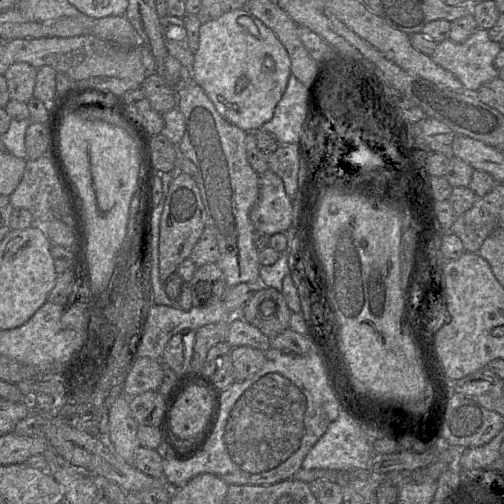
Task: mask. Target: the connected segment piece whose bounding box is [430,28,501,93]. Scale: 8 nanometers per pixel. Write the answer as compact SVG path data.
M478 28L463 43L454 43L449 38L437 43L432 60L451 72L464 86L465 91L476 93L481 86L498 77L494 60L501 51L500 43L492 41L488 30Z

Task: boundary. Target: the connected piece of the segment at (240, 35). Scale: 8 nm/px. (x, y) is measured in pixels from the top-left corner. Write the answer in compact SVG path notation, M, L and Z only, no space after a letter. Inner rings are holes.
M241 8L201 24L199 45L190 71L193 81L204 90L225 120L245 132L255 132L273 117L291 75L291 62L274 32L246 8Z

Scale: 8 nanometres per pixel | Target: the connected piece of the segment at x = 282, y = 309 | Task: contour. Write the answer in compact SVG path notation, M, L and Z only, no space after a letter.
M263 287L252 294L235 315L241 316L267 337L274 338L289 328L291 314L282 292Z

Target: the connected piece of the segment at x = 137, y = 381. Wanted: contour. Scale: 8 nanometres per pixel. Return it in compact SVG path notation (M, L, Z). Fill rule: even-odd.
M137 357L123 385L123 393L132 398L147 391L157 391L163 379L163 365L160 360Z

